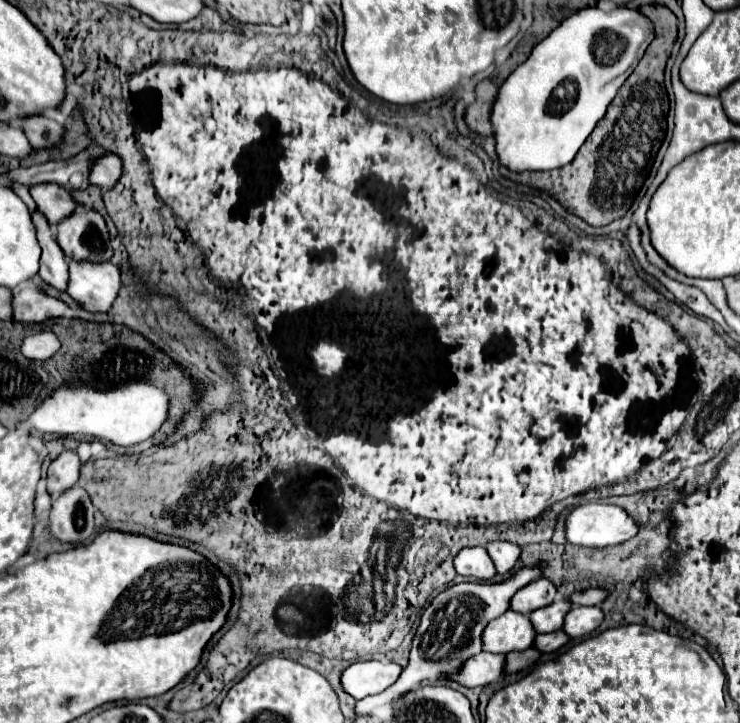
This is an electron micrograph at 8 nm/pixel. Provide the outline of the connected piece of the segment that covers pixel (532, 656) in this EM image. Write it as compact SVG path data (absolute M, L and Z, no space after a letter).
M533 645L529 649L525 649L525 651L511 651L511 653L507 653L507 673L521 671L525 667L535 665L541 659L541 655L543 653L539 649L535 649Z

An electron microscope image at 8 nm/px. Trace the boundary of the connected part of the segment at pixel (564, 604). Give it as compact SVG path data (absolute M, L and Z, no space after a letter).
M563 597L561 601L555 601L547 607L533 611L529 617L531 617L531 621L535 621L537 633L551 633L551 631L559 631L563 627L565 615L569 613L571 607L573 607L573 603L567 597Z

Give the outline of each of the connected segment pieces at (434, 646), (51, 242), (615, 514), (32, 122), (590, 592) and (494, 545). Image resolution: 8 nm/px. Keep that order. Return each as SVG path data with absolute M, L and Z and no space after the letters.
M543 563L525 565L515 575L499 583L457 583L439 593L421 615L419 627L411 643L409 665L403 669L397 683L385 691L389 701L395 701L399 695L405 695L421 681L437 681L443 679L443 675L457 675L469 657L483 651L481 637L487 623L505 613L509 609L511 597L533 579L543 577L543 571Z
M39 211L33 213L33 223L37 227L37 239L39 239L39 245L43 249L39 275L47 285L55 287L57 291L67 291L69 269L67 269L67 261L65 261L61 247L55 243L53 229Z
M583 503L567 517L567 541L585 547L619 545L639 531L639 523L619 505Z
M33 117L25 119L21 123L21 129L25 131L27 139L37 149L51 149L63 141L65 127L49 117Z
M593 587L593 589L585 589L585 591L577 591L571 595L571 601L575 605L599 605L603 603L603 599L607 599L607 589L601 587Z
M491 541L491 543L487 543L485 549L487 549L489 557L493 559L499 575L505 575L517 563L517 559L521 555L521 547L515 543L509 543L509 541Z

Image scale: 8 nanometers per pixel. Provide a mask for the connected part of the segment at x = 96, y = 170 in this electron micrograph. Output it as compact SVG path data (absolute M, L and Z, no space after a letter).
M105 155L103 159L99 159L99 163L95 163L95 167L91 169L91 183L109 191L117 185L117 181L123 175L123 163L117 155Z

